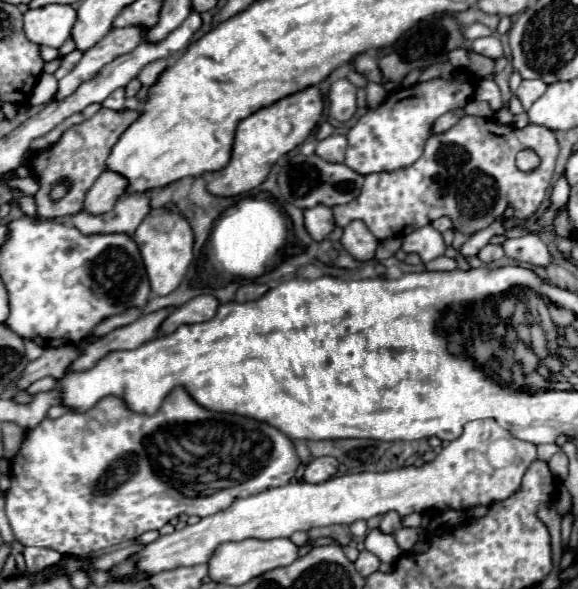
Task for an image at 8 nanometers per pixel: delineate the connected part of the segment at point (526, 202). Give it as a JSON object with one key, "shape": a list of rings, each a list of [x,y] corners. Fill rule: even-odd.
{"shape":[[[463,116],[445,134],[431,134],[427,140],[427,150],[417,162],[413,162],[413,166],[391,170],[391,172],[367,174],[361,194],[353,202],[333,208],[335,224],[343,228],[353,220],[363,220],[377,240],[385,240],[391,236],[403,238],[413,230],[427,226],[429,222],[441,216],[451,218],[457,232],[473,234],[491,226],[495,220],[501,220],[507,206],[513,206],[515,220],[529,220],[537,212],[537,208],[541,206],[547,194],[547,188],[553,178],[557,154],[559,154],[559,144],[555,140],[555,132],[545,126],[527,124],[523,128],[515,128],[513,124],[501,124],[495,118]],[[523,148],[533,148],[539,154],[541,166],[537,170],[533,172],[517,170],[515,154]]]}

